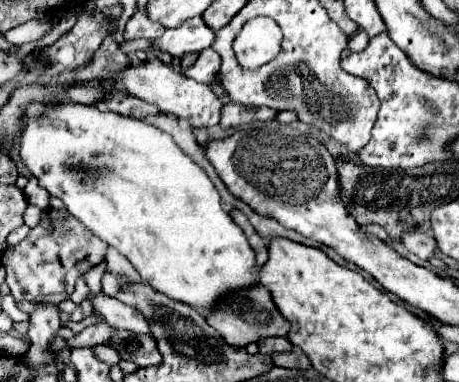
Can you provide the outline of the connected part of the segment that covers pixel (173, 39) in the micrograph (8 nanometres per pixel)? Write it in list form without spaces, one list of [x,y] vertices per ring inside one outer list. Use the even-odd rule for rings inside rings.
[[[195,17],[183,27],[167,29],[163,37],[151,41],[151,53],[169,53],[173,59],[183,59],[187,53],[201,53],[203,49],[211,47],[211,39],[215,39],[215,33],[203,23],[201,17]]]

